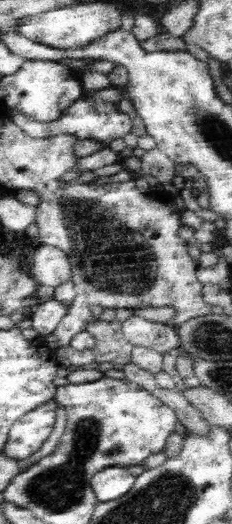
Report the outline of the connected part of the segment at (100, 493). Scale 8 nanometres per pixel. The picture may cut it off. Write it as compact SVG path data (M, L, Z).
M112 466L92 475L91 488L98 503L117 500L128 493L135 484L135 477L128 468Z

